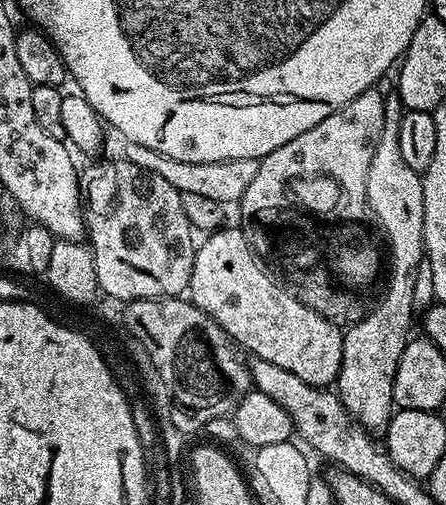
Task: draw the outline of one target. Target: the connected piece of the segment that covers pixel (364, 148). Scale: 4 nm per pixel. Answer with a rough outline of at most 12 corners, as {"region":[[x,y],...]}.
{"region":[[365,90],[259,161],[237,205],[259,212],[328,176],[368,215],[385,96]]}

